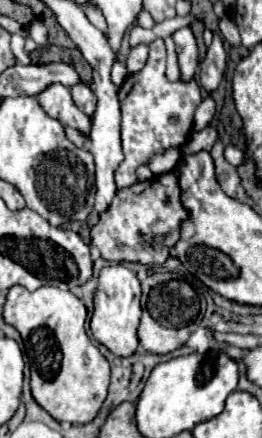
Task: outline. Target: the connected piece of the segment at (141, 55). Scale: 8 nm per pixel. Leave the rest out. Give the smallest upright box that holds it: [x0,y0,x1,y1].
[126,45,148,74]

